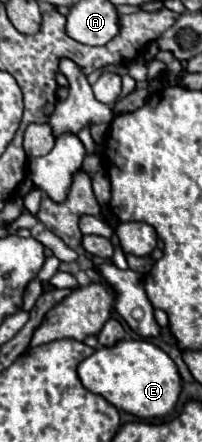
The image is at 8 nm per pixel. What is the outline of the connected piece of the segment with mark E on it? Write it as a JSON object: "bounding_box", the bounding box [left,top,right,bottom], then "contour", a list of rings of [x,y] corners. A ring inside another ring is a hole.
{"bounding_box":[79,340,181,418],"contour":[[[121,340],[113,348],[97,348],[95,354],[79,364],[83,386],[103,396],[117,410],[139,418],[165,418],[175,410],[181,394],[181,376],[175,362],[155,344],[147,340]]]}

